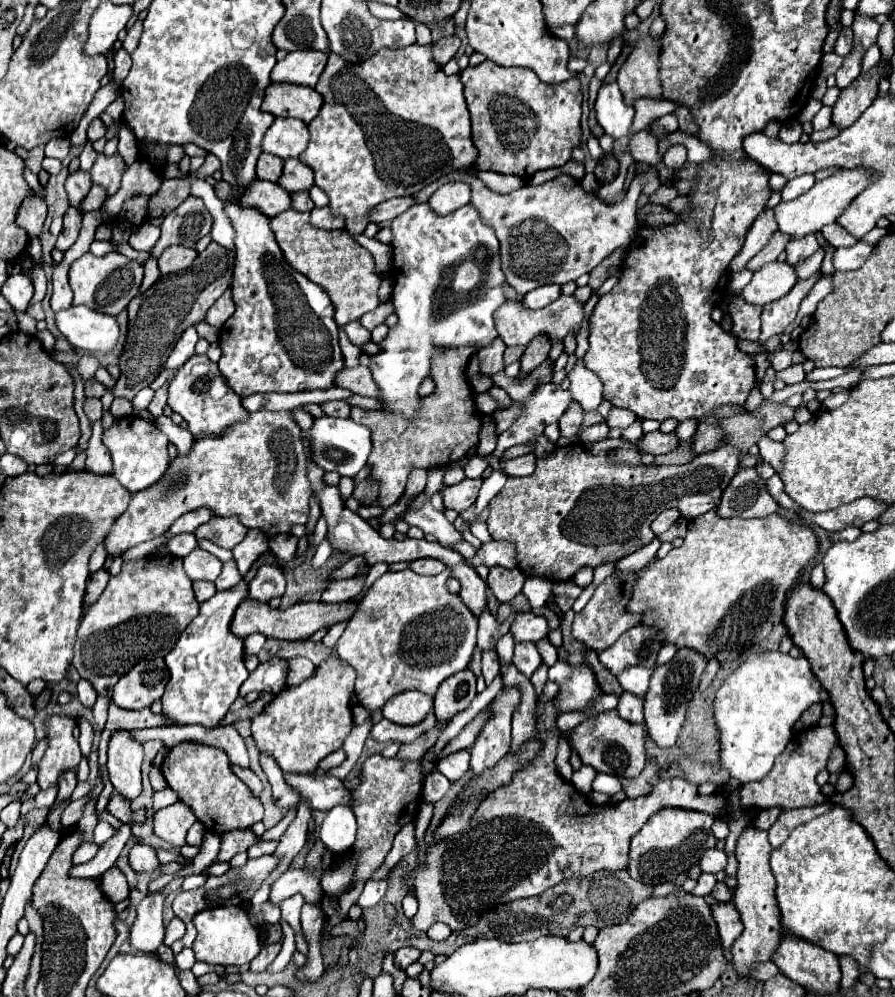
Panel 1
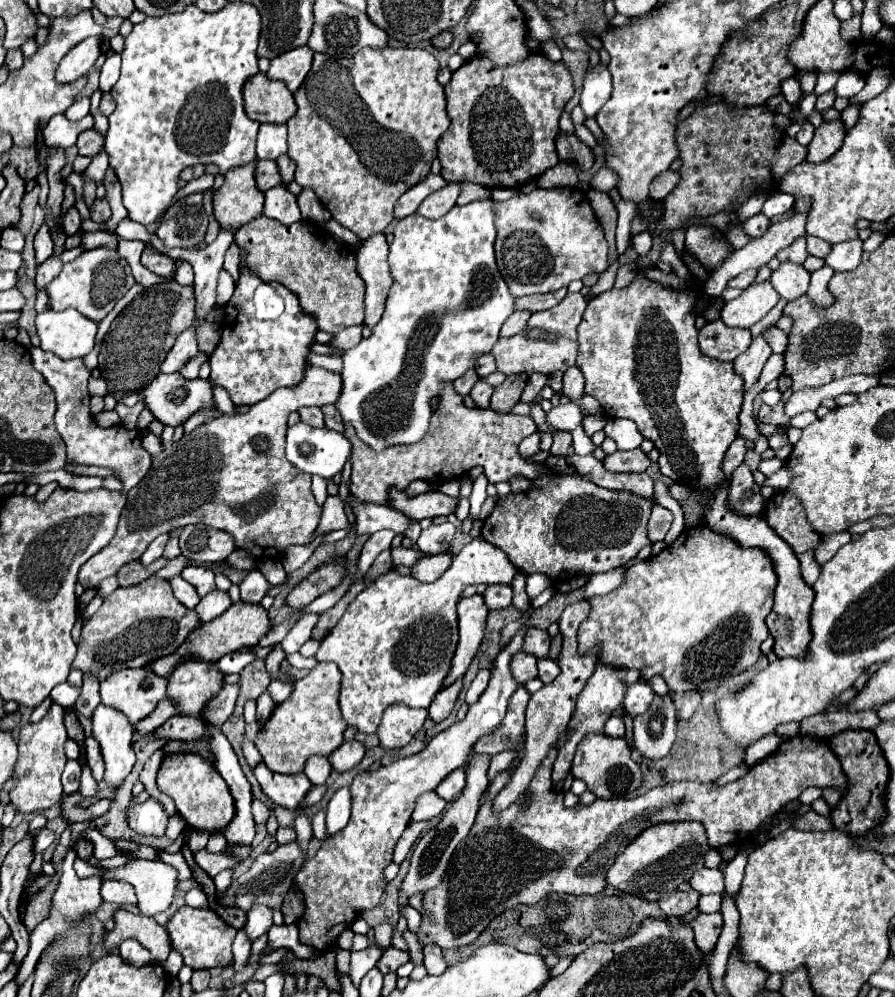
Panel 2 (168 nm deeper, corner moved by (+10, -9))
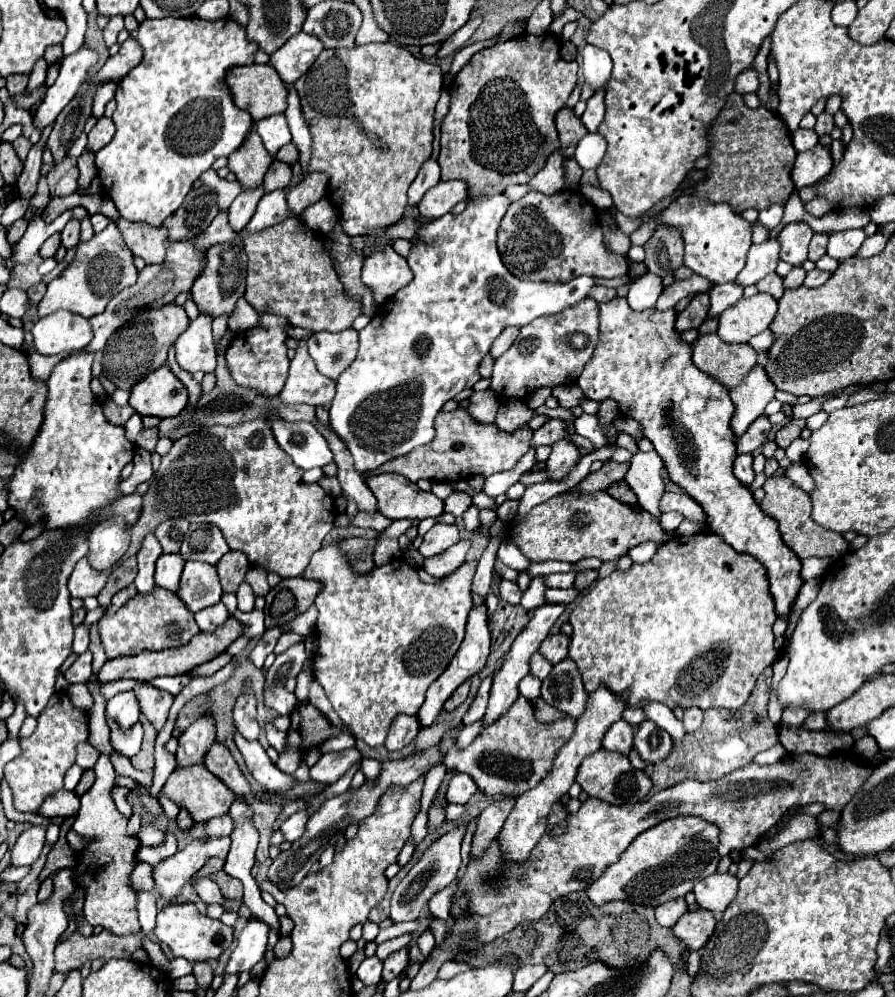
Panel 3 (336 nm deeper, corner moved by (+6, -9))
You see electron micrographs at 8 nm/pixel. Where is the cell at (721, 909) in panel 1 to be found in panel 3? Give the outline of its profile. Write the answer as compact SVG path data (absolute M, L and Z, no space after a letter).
M698 909L688 911L680 921L672 927L674 935L682 939L688 947L704 947L716 929L716 917L712 911Z

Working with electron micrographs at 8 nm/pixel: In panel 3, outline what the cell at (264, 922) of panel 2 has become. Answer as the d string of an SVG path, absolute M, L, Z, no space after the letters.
M248 919L246 927L238 937L238 947L228 961L226 973L242 973L246 969L252 969L264 957L268 945L268 931L270 927L264 921Z

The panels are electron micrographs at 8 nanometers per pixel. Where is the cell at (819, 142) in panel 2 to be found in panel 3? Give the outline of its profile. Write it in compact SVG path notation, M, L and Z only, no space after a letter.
M818 143L814 149L808 149L804 153L798 153L794 163L794 185L796 189L802 189L806 185L812 185L826 177L832 169L832 155L830 147Z

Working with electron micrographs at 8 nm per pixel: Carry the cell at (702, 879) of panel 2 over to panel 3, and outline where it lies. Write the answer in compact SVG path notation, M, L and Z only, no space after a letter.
M714 873L694 885L696 901L714 913L722 913L732 903L732 897L736 897L736 891L738 879L730 873Z

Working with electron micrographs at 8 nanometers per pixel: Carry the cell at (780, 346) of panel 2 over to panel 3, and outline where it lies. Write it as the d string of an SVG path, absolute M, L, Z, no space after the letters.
M766 329L766 331L758 333L756 337L752 337L748 343L750 343L756 351L760 351L760 349L768 349L768 347L772 347L772 343L774 343L774 335L772 335L770 329Z

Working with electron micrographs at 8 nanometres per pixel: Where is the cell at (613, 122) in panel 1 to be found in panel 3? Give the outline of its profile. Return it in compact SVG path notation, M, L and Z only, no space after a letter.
M586 45L582 51L582 75L594 91L604 91L612 75L610 55L594 45Z

